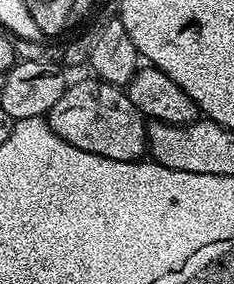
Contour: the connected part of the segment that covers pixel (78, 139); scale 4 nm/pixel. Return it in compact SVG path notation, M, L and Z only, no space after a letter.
M97 76L82 78L79 82L71 81L67 85L64 96L52 104L48 115L48 121L52 132L60 136L68 144L80 148L84 152L92 152L96 156L104 156L108 160L124 160L125 162L139 161L148 150L148 122L132 104L132 100L126 95L125 89L112 83L104 82Z

